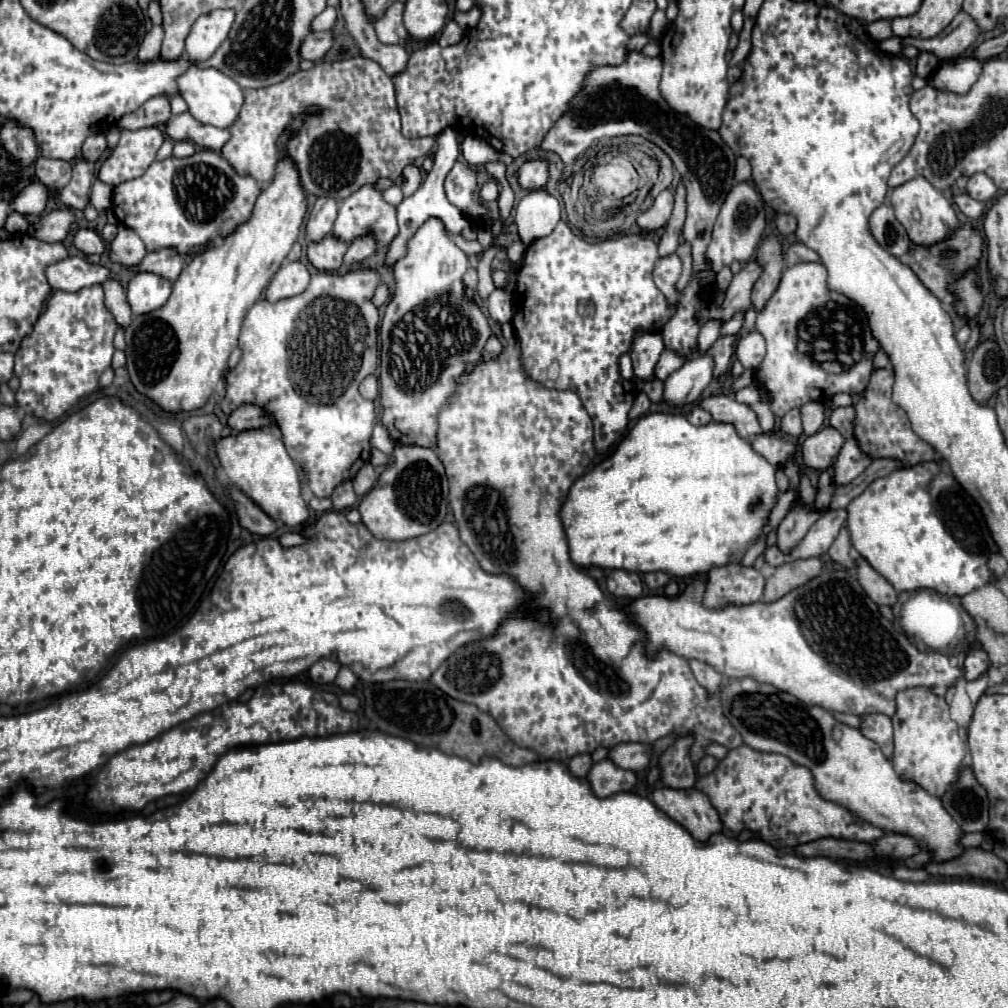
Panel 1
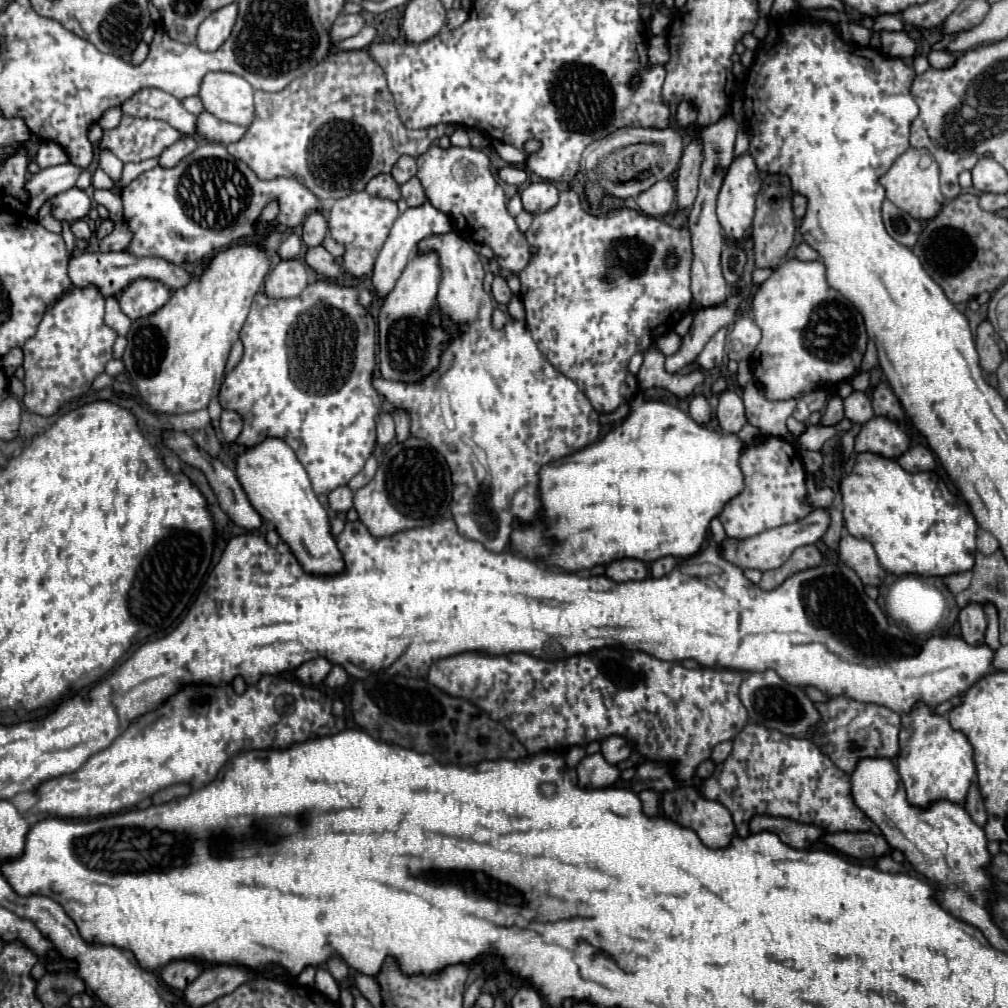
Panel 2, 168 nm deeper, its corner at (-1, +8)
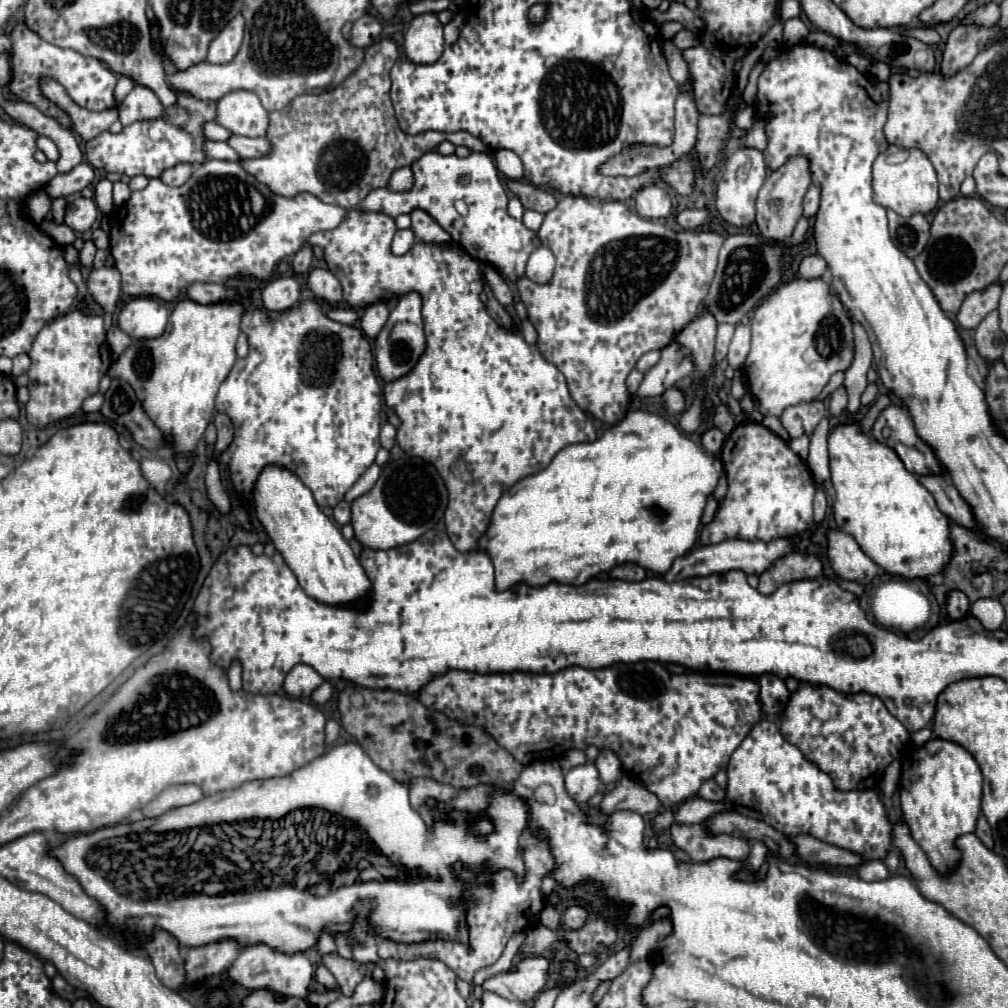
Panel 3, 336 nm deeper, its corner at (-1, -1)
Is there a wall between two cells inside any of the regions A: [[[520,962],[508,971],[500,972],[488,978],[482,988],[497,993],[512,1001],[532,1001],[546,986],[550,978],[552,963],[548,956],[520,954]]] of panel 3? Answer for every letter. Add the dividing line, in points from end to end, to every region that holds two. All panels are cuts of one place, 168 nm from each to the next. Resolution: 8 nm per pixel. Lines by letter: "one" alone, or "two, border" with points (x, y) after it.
A: one

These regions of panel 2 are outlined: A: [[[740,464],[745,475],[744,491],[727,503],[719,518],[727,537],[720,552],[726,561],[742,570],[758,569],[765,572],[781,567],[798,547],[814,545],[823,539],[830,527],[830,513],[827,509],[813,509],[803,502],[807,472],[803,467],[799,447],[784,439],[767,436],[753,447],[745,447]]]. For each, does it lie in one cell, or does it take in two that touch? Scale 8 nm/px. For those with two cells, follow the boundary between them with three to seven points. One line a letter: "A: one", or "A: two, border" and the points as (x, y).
A: two, border (813, 510), (796, 521), (773, 526), (741, 540), (727, 538)

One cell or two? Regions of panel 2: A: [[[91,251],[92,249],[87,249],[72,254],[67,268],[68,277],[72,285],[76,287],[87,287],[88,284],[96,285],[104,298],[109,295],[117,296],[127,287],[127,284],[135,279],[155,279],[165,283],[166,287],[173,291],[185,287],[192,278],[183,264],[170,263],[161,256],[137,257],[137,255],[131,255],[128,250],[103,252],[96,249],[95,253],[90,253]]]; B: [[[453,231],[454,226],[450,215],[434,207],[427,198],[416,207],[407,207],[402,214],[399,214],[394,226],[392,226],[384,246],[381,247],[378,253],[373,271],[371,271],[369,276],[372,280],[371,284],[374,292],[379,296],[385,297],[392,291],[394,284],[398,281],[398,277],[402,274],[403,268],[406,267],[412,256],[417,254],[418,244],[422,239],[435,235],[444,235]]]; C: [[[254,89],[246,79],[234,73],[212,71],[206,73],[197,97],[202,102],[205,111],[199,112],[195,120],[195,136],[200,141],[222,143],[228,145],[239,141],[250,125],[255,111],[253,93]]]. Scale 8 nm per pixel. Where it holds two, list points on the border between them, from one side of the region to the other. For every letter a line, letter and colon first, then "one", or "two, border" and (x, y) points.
A: one
B: one
C: two, border (205, 110), (217, 118), (247, 127)

